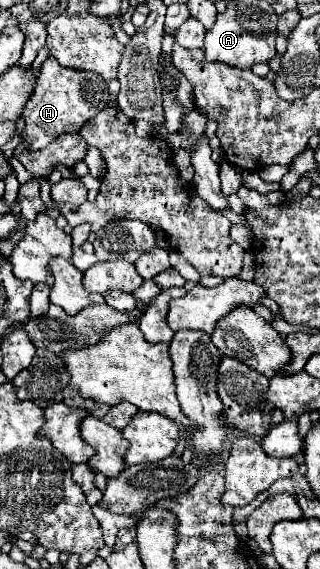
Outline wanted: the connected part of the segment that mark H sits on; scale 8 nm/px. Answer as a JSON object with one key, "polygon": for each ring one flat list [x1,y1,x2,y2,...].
{"polygon":[[47,58,41,66,41,74,37,78,35,92,31,94,25,106,25,132,23,144,27,148,45,148,53,138,63,132,77,132,89,118,101,112,109,104,109,88,99,74,83,72,83,70,67,70]]}

